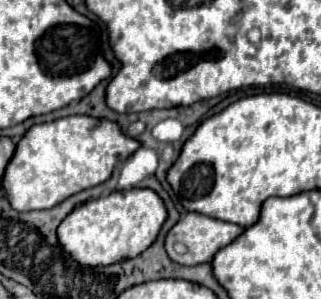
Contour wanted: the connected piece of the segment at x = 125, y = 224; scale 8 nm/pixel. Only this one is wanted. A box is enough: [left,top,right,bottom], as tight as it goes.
[56,189,166,267]

